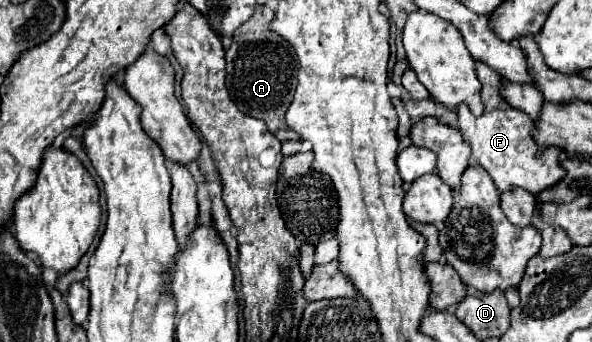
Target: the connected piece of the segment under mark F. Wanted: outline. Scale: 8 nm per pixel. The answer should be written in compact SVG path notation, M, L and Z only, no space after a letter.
M483 61L477 63L477 77L483 85L481 89L481 101L483 101L483 115L475 117L467 105L457 107L457 119L459 119L459 131L463 139L473 149L473 159L491 175L499 191L507 191L513 187L523 187L529 193L537 195L539 191L553 187L559 179L563 179L565 171L559 167L559 147L547 147L543 153L541 147L533 139L533 121L523 111L511 107L503 97L501 91L505 87L503 75L499 75L495 69L487 67Z

